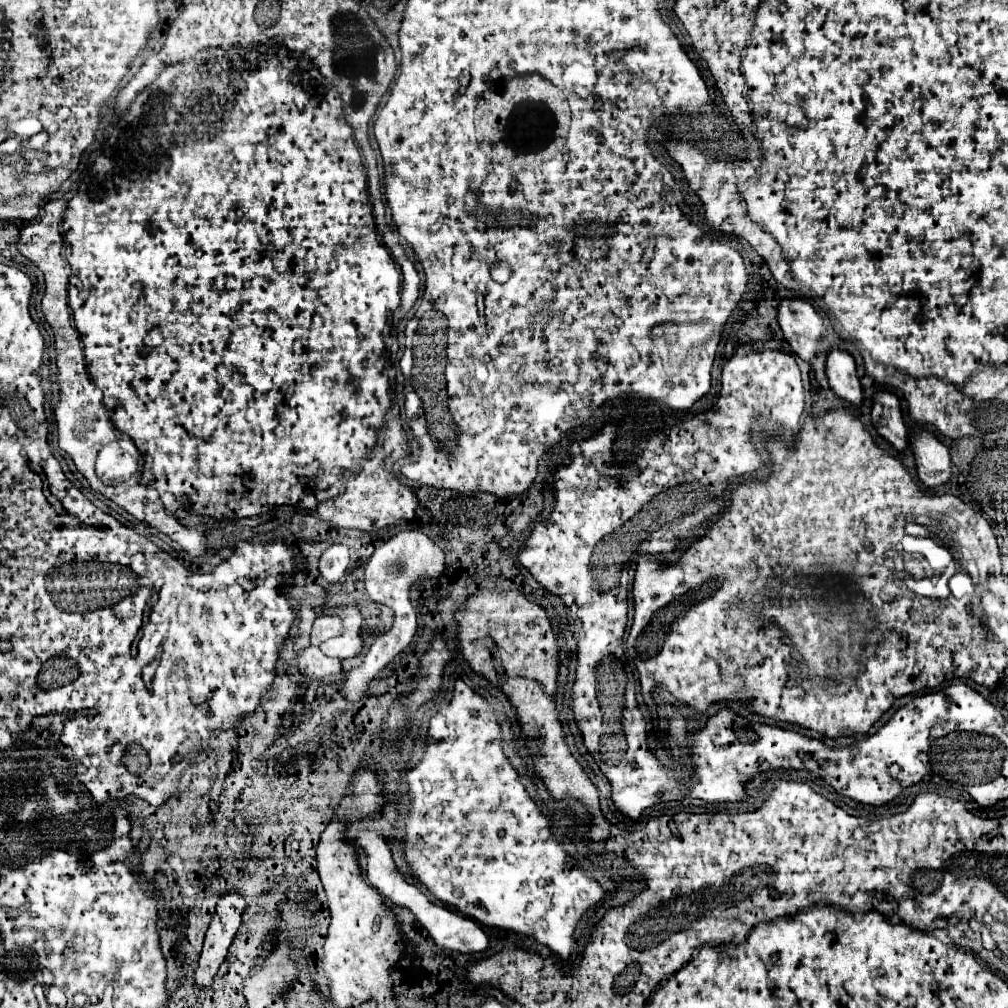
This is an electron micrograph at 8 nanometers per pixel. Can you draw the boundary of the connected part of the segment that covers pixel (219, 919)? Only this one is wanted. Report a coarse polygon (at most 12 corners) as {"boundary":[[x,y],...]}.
{"boundary":[[219,899],[195,971],[199,989],[211,987],[241,925],[245,901]]}

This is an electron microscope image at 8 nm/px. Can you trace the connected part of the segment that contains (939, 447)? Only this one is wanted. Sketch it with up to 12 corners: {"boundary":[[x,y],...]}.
{"boundary":[[927,431],[911,435],[927,489],[951,479],[949,449]]}

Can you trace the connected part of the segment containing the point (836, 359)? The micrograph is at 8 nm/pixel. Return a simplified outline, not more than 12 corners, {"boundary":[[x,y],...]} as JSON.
{"boundary":[[833,349],[827,377],[833,393],[861,407],[863,389],[855,361]]}

